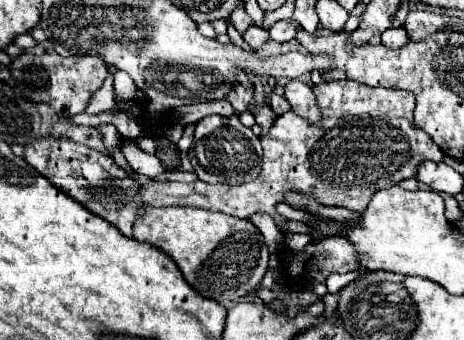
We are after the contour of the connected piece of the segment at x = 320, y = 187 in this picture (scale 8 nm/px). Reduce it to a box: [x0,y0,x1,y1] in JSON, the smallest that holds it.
[140,80,444,230]

